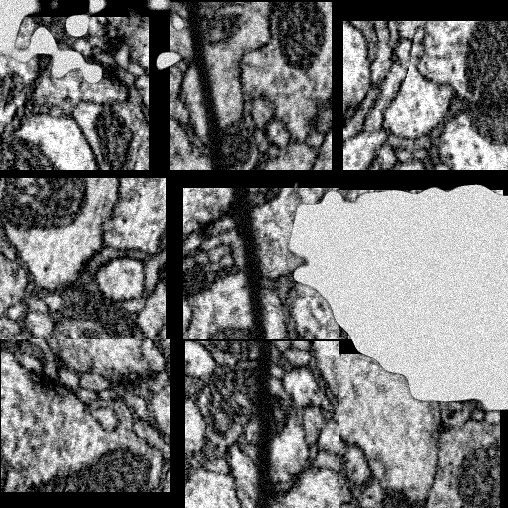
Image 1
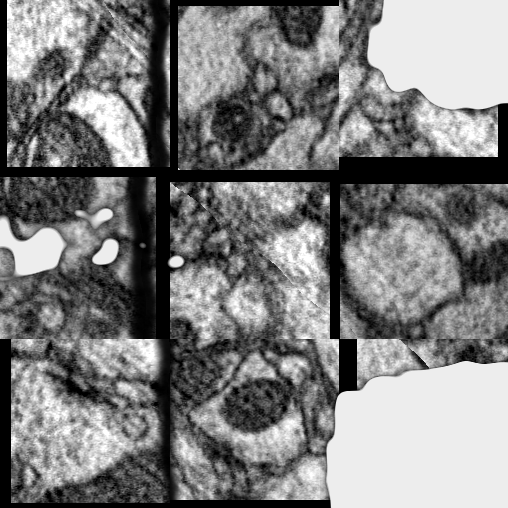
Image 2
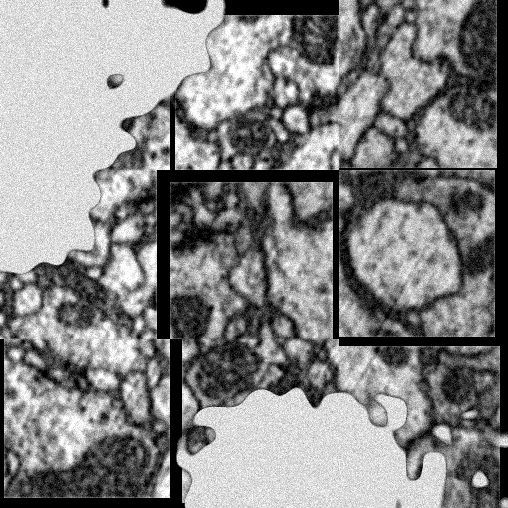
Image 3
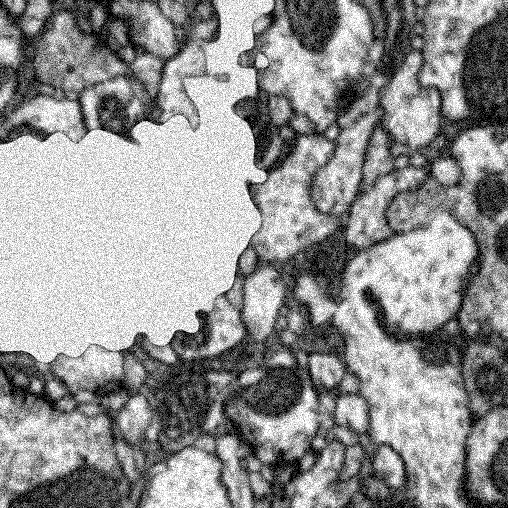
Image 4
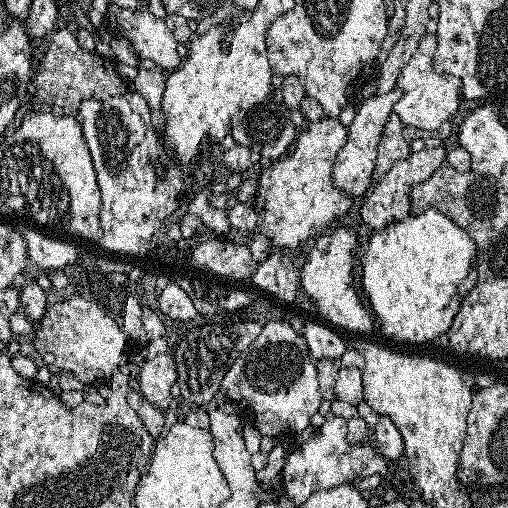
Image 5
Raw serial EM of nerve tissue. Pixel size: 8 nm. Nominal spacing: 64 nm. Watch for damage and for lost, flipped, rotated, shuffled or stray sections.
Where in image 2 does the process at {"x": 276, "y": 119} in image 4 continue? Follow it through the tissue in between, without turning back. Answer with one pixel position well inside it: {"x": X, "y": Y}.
{"x": 265, "y": 82}

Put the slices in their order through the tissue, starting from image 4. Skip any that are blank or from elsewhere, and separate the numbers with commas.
4, 5, 1, 2, 3

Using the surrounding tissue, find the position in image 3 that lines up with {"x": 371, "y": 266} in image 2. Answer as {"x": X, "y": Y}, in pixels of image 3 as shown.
{"x": 372, "y": 256}

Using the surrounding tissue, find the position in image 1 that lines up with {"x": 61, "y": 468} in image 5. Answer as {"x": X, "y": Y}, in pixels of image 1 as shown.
{"x": 82, "y": 464}

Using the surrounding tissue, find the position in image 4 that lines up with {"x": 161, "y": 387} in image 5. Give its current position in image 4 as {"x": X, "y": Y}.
{"x": 141, "y": 428}

